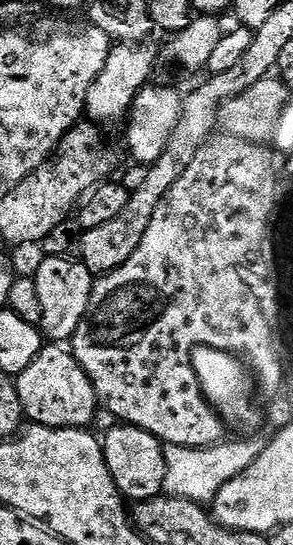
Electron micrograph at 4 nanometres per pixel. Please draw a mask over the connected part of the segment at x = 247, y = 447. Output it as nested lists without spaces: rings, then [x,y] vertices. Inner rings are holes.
[[[245,439],[242,443],[222,441],[210,447],[184,447],[168,445],[165,447],[165,490],[164,494],[174,495],[187,501],[202,505],[212,504],[214,497],[235,477],[239,477],[259,457],[260,442]]]

